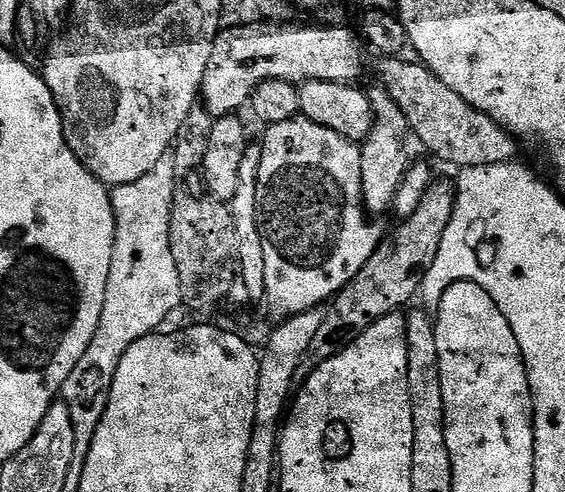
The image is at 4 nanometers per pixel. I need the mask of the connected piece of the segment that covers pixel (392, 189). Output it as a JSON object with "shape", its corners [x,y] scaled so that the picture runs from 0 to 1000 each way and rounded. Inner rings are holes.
{"shape":[[[665,171],[660,183],[650,185],[658,222],[658,258],[637,297],[641,317],[641,390],[644,423],[653,437],[687,431],[694,409],[701,404],[701,386],[712,374],[715,352],[722,346],[722,287],[731,287],[729,254],[712,236],[712,220],[697,211],[690,187],[678,173]]]}

